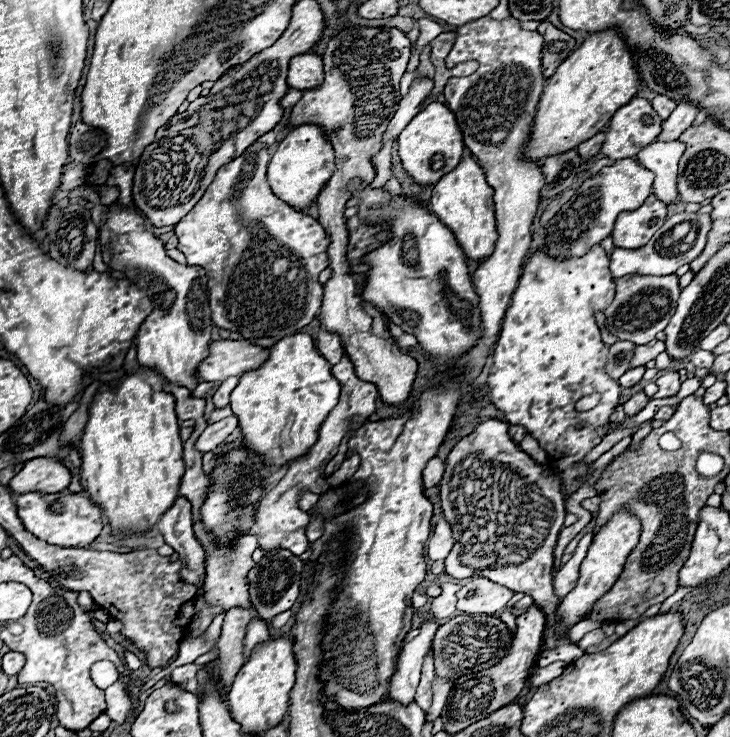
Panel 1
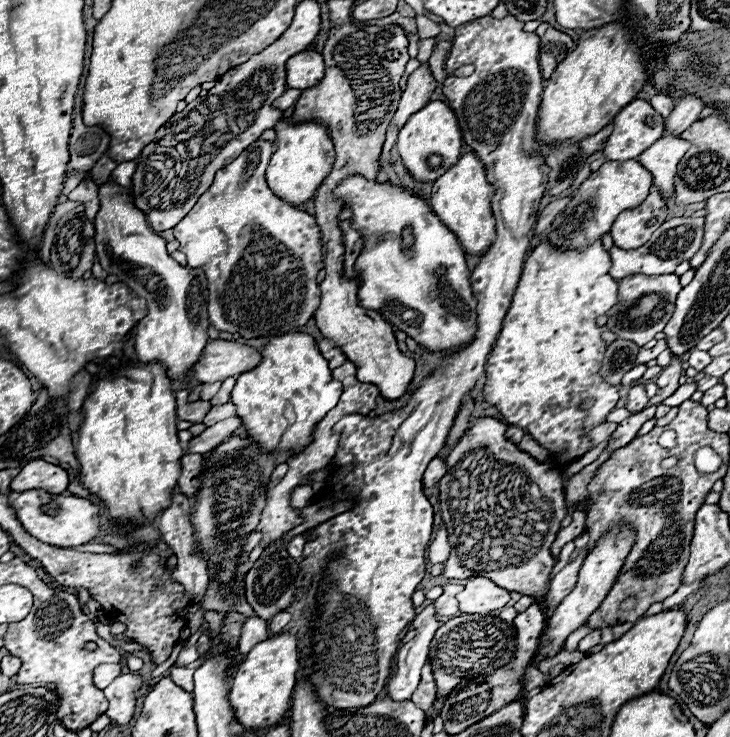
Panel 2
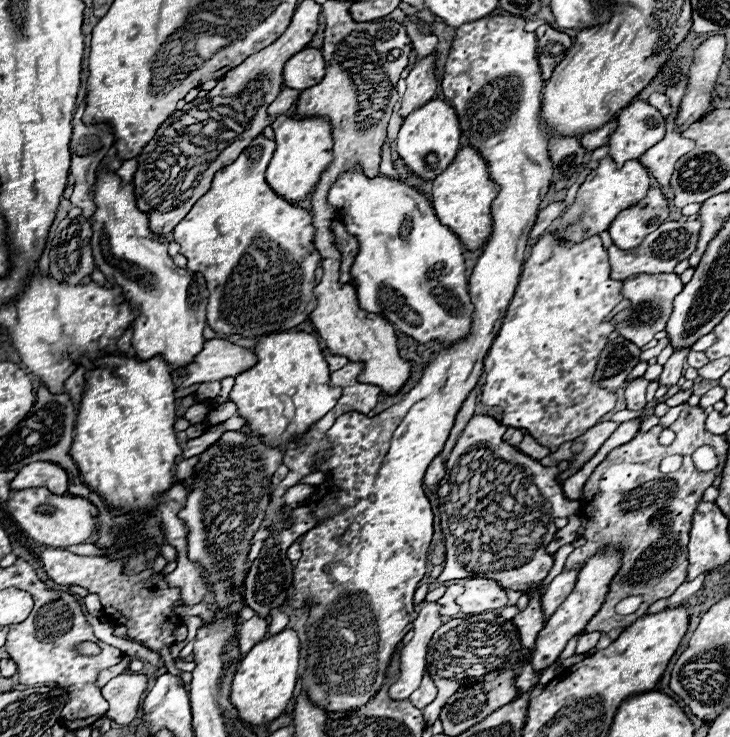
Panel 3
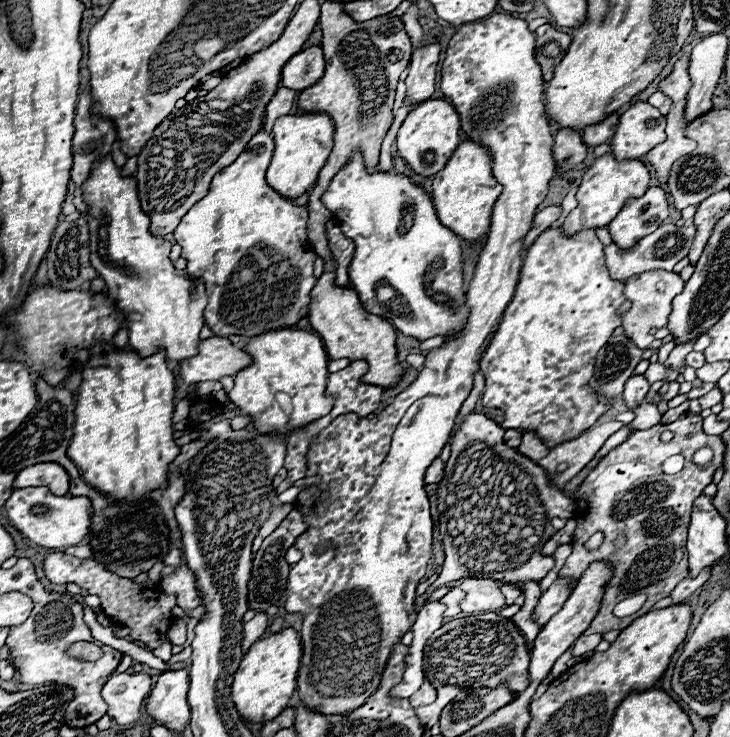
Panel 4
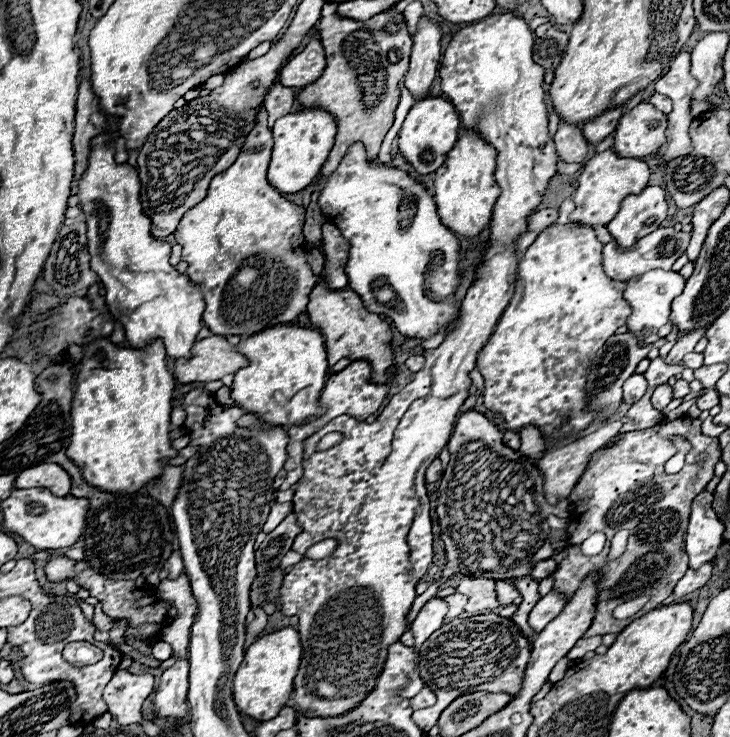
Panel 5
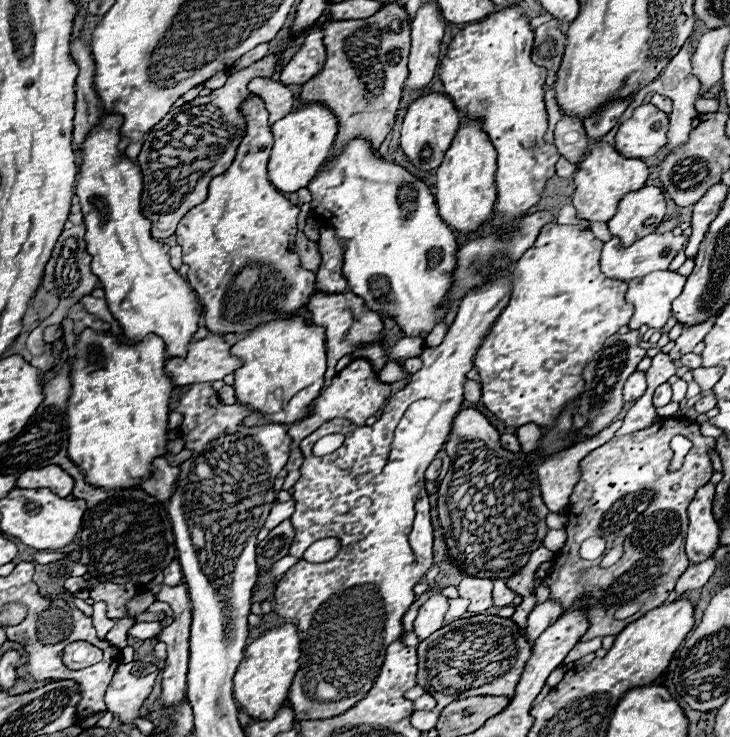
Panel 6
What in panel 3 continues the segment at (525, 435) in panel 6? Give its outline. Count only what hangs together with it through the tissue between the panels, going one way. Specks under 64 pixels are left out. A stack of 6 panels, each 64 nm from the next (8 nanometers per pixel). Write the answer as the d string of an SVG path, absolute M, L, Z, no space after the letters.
M526 434L524 436L524 440L522 440L522 444L518 446L518 450L520 452L524 452L526 456L530 456L530 458L534 458L534 460L542 460L544 456L548 456L550 454L550 450L546 448L546 446L540 446L530 434Z

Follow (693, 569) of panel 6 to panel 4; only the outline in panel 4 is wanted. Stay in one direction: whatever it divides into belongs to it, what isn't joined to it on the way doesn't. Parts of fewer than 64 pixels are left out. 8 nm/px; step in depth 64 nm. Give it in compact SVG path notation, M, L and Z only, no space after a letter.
M704 568L696 578L686 576L686 578L674 588L674 592L672 592L672 600L674 600L674 604L684 602L692 592L696 592L698 588L702 588L702 584L704 584L708 578L710 578L710 568Z

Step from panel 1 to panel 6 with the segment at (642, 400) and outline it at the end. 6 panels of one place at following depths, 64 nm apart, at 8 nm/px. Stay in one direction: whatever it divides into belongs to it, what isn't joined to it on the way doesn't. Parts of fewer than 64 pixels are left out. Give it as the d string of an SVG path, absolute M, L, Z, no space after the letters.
M634 372L624 384L624 400L634 402L638 400L646 390L646 374L644 372Z

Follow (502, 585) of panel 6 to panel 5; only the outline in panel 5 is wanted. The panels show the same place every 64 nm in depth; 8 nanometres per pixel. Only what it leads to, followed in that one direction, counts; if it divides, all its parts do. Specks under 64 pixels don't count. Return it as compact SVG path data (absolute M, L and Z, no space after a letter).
M498 580L498 582L496 582L496 594L498 594L498 602L500 602L502 606L512 604L512 600L520 596L518 590L516 590L510 582L504 582L504 580Z

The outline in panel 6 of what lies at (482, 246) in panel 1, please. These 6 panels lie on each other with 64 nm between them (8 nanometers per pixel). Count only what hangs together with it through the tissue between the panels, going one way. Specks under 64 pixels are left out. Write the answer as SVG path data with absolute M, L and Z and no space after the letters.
M464 120L436 170L436 202L442 220L460 232L474 232L490 214L496 202L496 150L482 130L482 122Z

